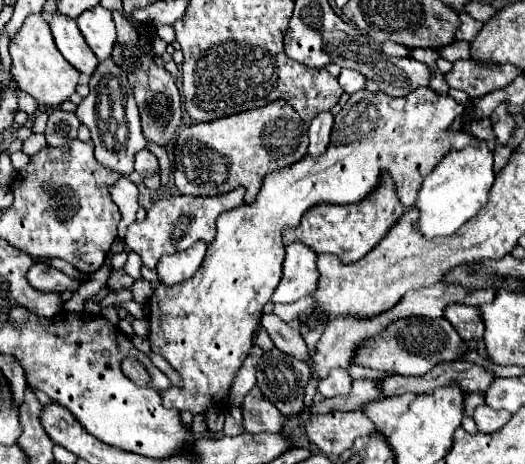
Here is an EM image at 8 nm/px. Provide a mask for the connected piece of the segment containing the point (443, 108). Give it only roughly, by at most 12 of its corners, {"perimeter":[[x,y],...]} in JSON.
{"perimeter":[[360,90],[320,156],[216,220],[198,272],[150,298],[166,408],[228,400],[284,262],[280,232],[394,178],[414,206],[464,104]]}

